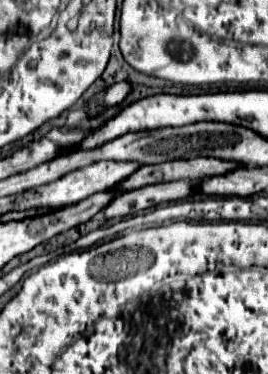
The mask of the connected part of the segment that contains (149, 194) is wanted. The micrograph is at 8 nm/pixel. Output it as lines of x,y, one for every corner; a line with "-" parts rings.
171,181
171,183
157,183
157,185
147,185
143,189
119,193
119,197
115,197
115,201
111,201
111,205
107,205
103,213
107,219
129,217
161,203
191,197
193,195
191,183
193,181

